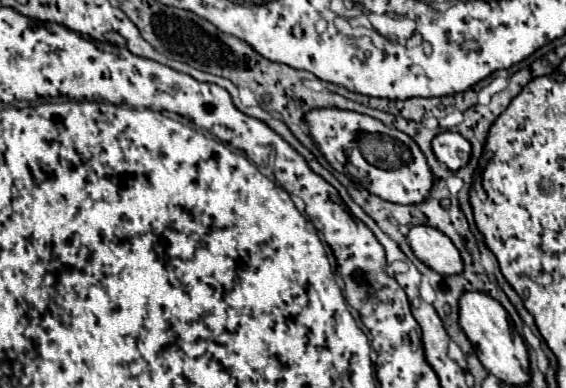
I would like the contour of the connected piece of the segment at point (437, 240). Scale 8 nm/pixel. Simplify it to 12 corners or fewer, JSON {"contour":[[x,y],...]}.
{"contour":[[414,226],[418,260],[442,276],[462,274],[458,248],[436,228]]}

